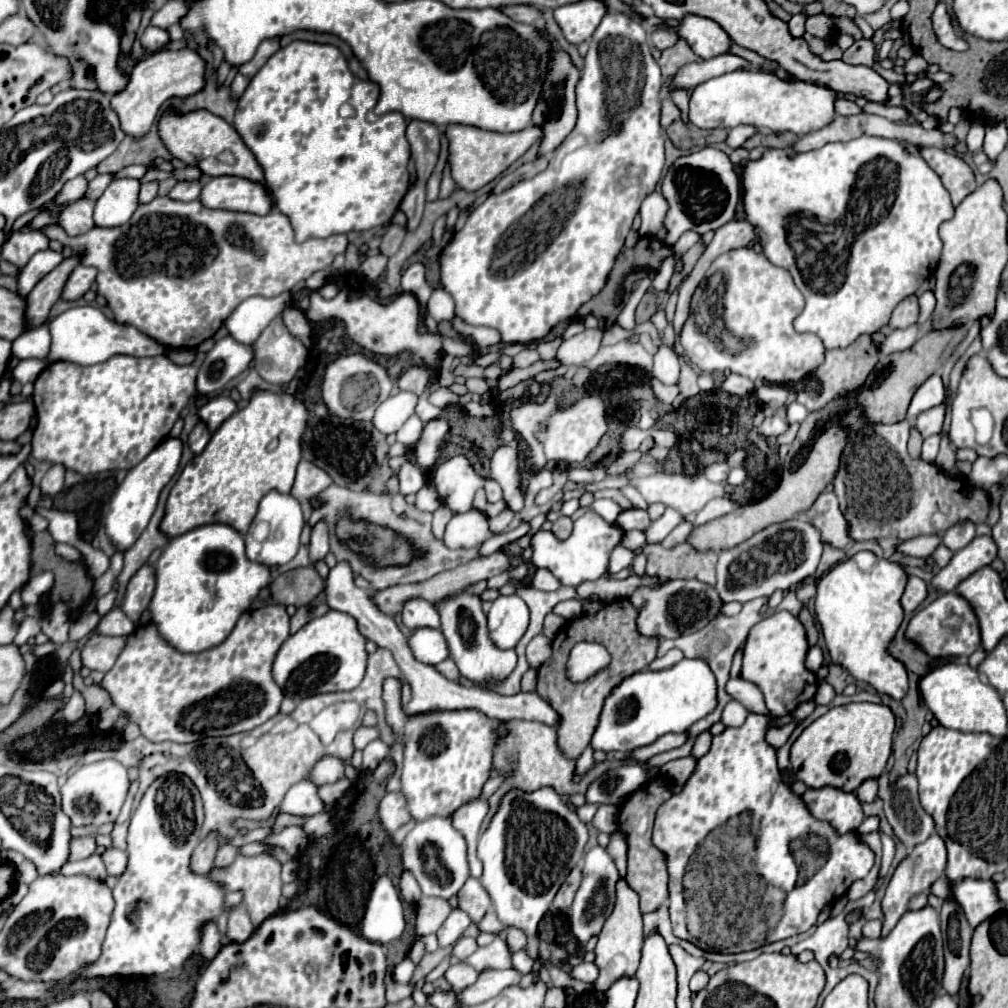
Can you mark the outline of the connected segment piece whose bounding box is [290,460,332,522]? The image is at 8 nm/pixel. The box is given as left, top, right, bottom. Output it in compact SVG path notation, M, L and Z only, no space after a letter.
M300 460L296 482L294 482L294 490L290 494L300 500L306 522L310 520L310 498L314 498L316 494L320 494L330 484L332 484L332 478L322 468L314 466L312 462Z

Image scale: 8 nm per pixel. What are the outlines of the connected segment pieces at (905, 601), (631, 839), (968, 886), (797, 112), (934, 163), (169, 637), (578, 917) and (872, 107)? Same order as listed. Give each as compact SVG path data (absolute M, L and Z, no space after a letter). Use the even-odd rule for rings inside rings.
M910 576L908 578L908 584L906 584L906 590L904 590L904 596L902 596L902 608L906 614L912 614L928 596L928 588L924 584L924 580L916 578L916 576Z
M648 784L642 790L634 792L630 798L626 798L626 802L620 806L620 814L618 814L620 830L622 830L622 834L626 836L626 842L628 842L628 874L626 874L626 880L640 894L640 910L644 914L660 908L668 898L666 860L664 860L664 854L652 844L650 836L652 836L654 814L670 796L672 794L668 790L668 784L658 784L658 786Z
M938 878L932 886L932 892L938 898L954 896L958 904L962 906L968 922L972 928L976 928L986 918L994 916L998 910L1002 910L1002 902L998 902L998 890L996 882L992 880L974 880L966 878L960 884L952 886L946 878Z
M736 70L718 78L710 78L702 84L698 84L690 96L690 122L698 128L712 130L712 128L736 128L740 124L752 124L756 128L766 128L772 132L794 132L794 134L806 134L812 130L820 130L822 126L828 126L836 118L836 104L838 92L830 90L822 84L804 82L798 78L780 78L774 72L762 72L762 70Z
M922 148L920 154L928 162L928 166L940 176L942 184L952 196L954 206L958 206L958 202L962 202L966 194L972 194L978 188L972 168L962 158L940 148Z
M198 526L170 540L156 562L156 590L150 602L152 622L162 632L162 638L176 650L202 652L218 646L232 632L240 614L250 608L252 600L268 584L270 570L246 558L244 538L232 526ZM210 576L216 576L216 582ZM210 588L216 592L212 606L210 600L200 600L198 596L198 592L204 594L204 590Z
M594 846L584 856L582 874L584 874L584 878L582 878L580 890L576 892L574 904L570 908L570 928L572 928L572 934L578 940L578 944L586 946L592 936L600 934L604 920L610 916L610 912L614 908L614 886L616 886L620 874L618 874L618 868L616 868L612 856L602 846Z
M868 102L864 106L864 110L870 112L870 114L876 114L876 116L884 116L884 118L888 118L892 122L908 122L910 120L910 114L908 114L908 110L904 106L880 106L880 104Z

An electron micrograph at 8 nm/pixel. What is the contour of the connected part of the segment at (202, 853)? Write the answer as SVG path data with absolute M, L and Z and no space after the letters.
M210 832L194 850L192 854L192 864L190 868L198 874L208 874L214 866L214 854L218 852L218 846L220 846L222 838L218 836L218 832Z

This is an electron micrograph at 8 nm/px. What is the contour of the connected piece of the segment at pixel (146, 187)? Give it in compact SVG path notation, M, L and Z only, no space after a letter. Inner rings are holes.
M158 182L142 184L142 186L140 186L140 198L138 198L138 202L140 202L140 204L148 204L150 200L156 198L156 190L158 190Z

